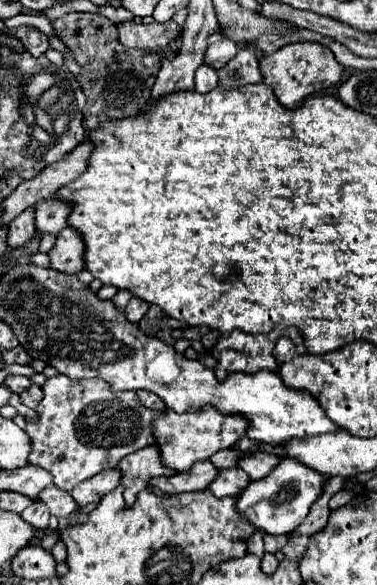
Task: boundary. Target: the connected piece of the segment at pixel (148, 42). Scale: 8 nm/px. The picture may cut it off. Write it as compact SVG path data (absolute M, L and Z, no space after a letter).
M122 22L118 24L118 40L126 48L146 48L146 50L164 50L172 44L178 36L178 24L170 22L150 22L150 24L136 24L136 22Z

